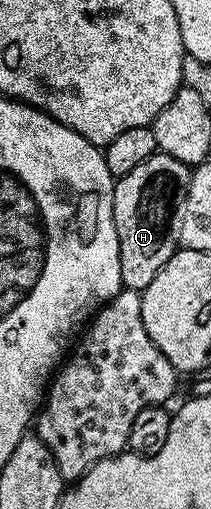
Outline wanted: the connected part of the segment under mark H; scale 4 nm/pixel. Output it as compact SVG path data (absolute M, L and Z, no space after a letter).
M156 151L146 162L134 166L130 174L119 177L112 189L112 213L118 234L120 255L120 282L124 288L143 292L154 274L166 266L169 258L178 251L182 202L186 202L186 190L190 186L192 168L170 158L165 152Z

